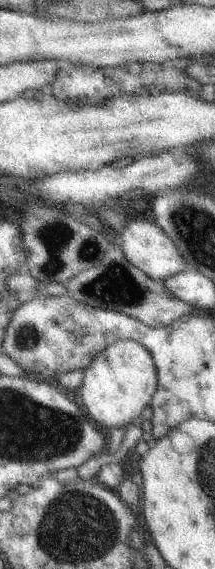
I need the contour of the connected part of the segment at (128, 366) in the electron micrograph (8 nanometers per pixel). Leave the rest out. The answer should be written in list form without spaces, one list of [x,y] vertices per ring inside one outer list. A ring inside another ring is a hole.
[[[119,340],[102,350],[85,369],[83,384],[75,397],[82,406],[86,416],[101,424],[106,431],[132,424],[151,404],[154,397],[159,374],[153,356],[137,340]]]

